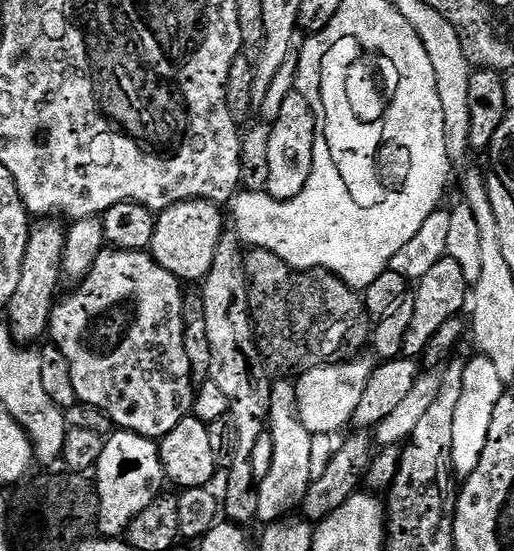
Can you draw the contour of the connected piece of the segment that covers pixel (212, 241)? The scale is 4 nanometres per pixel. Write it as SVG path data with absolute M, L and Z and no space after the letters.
M199 198L196 202L179 202L176 206L162 211L155 220L155 231L149 251L151 257L157 264L161 264L161 268L165 268L184 283L198 283L206 278L225 229L225 214L219 210L222 209L216 203Z

